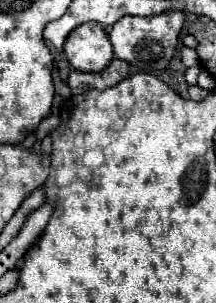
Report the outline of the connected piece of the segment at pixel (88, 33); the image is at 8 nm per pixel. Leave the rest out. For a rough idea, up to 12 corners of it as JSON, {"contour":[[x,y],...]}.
{"contour":[[83,23],[63,53],[75,71],[101,71],[113,47],[101,25]]}

